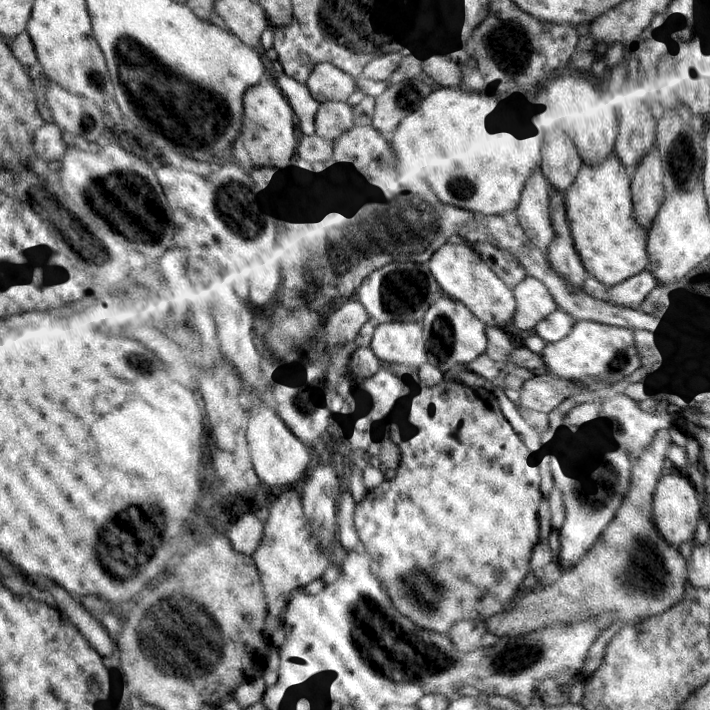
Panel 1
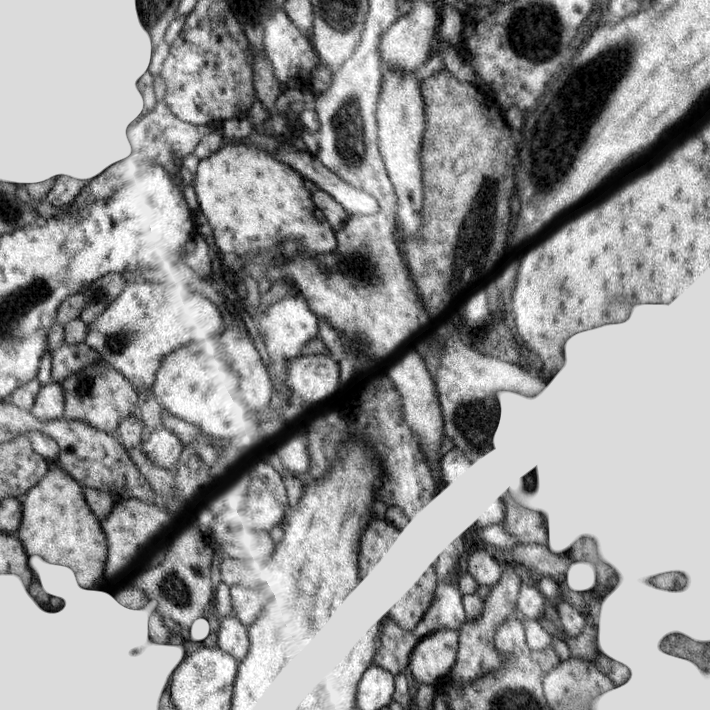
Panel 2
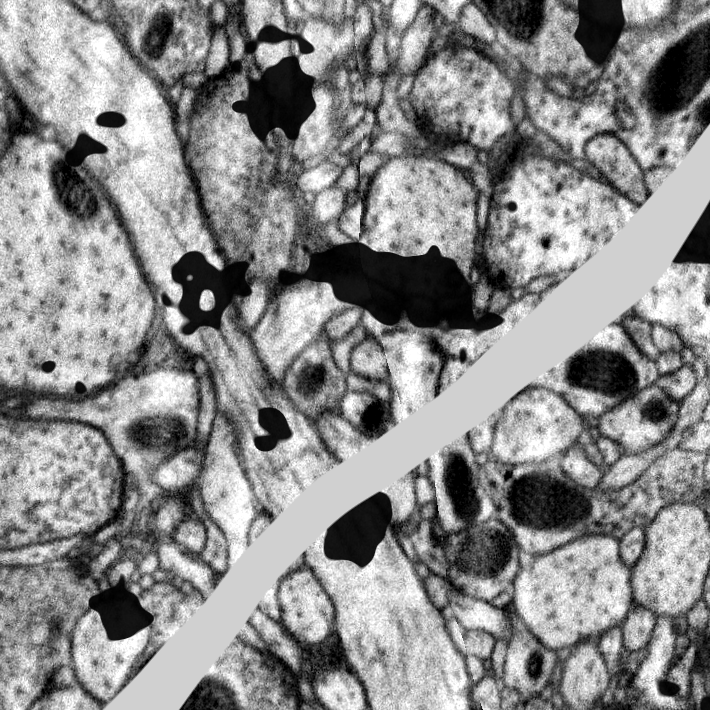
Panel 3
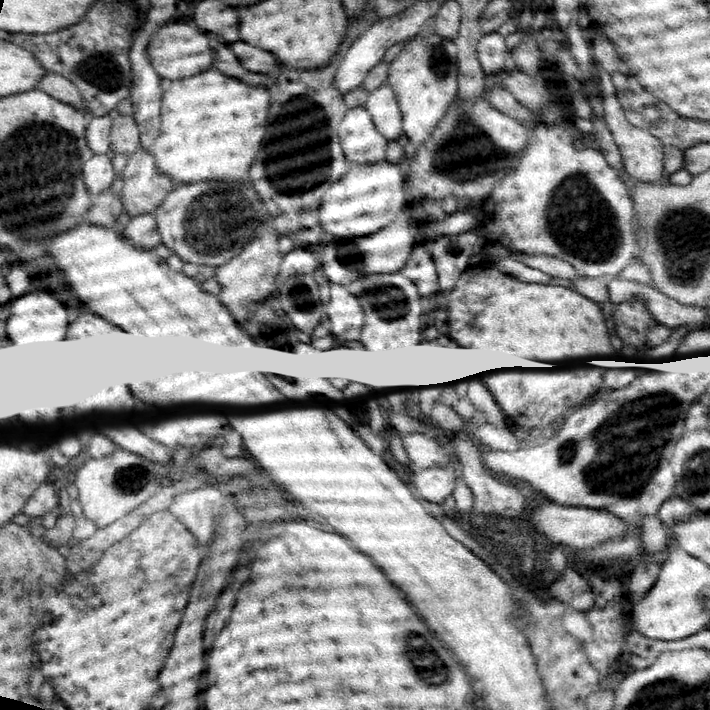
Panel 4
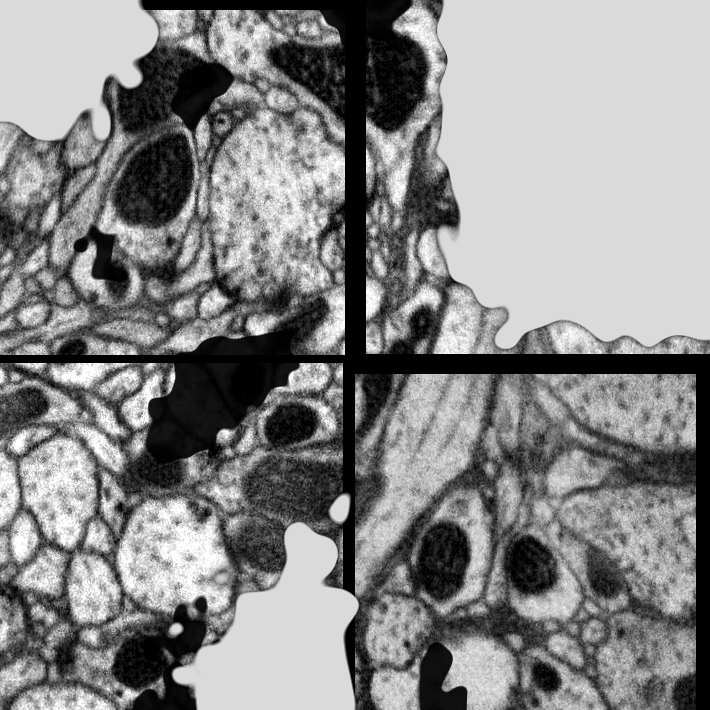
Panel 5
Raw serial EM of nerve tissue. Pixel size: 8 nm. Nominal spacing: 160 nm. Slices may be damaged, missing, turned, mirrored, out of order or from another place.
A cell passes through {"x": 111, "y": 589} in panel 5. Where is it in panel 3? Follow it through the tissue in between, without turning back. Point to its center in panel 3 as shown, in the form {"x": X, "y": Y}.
{"x": 584, "y": 680}

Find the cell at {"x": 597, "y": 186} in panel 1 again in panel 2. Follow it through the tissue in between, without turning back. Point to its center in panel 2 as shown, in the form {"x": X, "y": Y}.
{"x": 62, "y": 535}

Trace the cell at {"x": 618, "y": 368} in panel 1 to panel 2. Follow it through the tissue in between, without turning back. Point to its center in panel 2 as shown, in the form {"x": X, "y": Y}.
{"x": 100, "y": 396}

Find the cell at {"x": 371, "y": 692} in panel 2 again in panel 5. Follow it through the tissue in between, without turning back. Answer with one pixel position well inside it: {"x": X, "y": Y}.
{"x": 471, "y": 685}

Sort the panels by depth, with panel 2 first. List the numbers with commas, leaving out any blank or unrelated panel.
2, 3, 4, 5, 1

